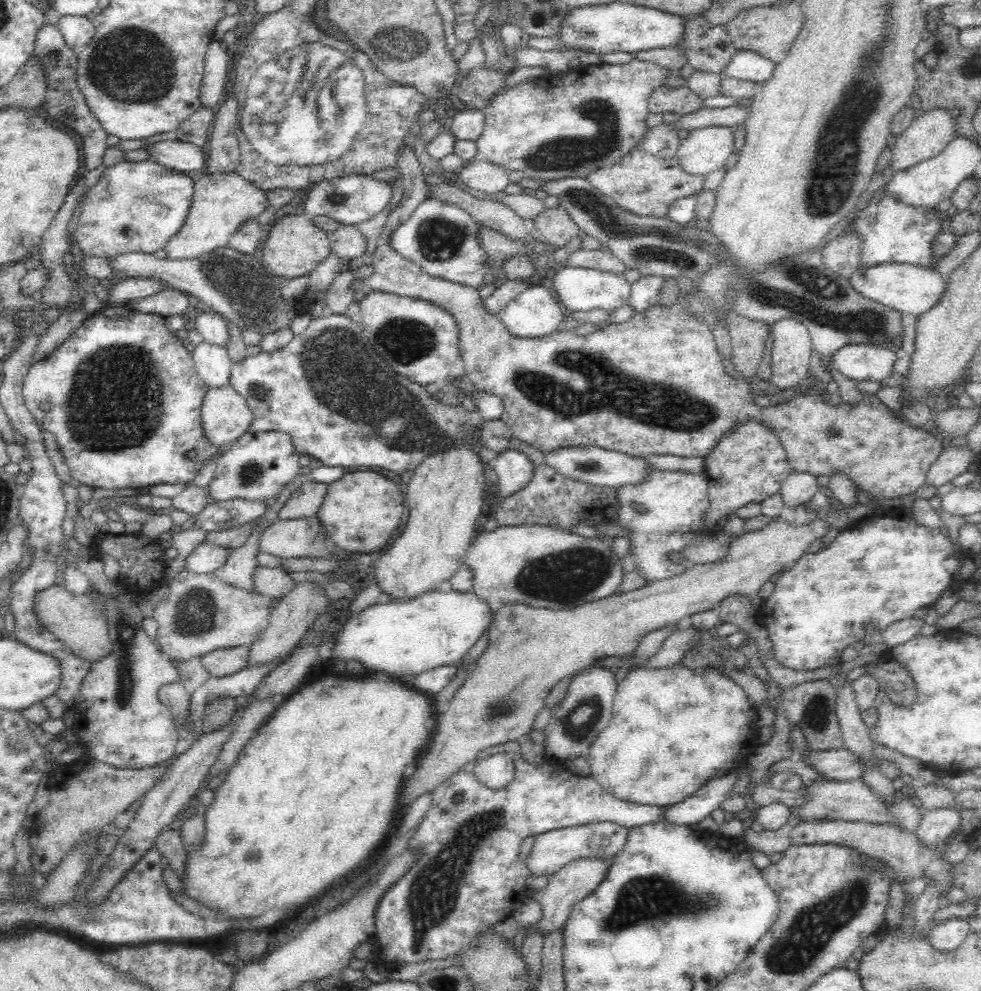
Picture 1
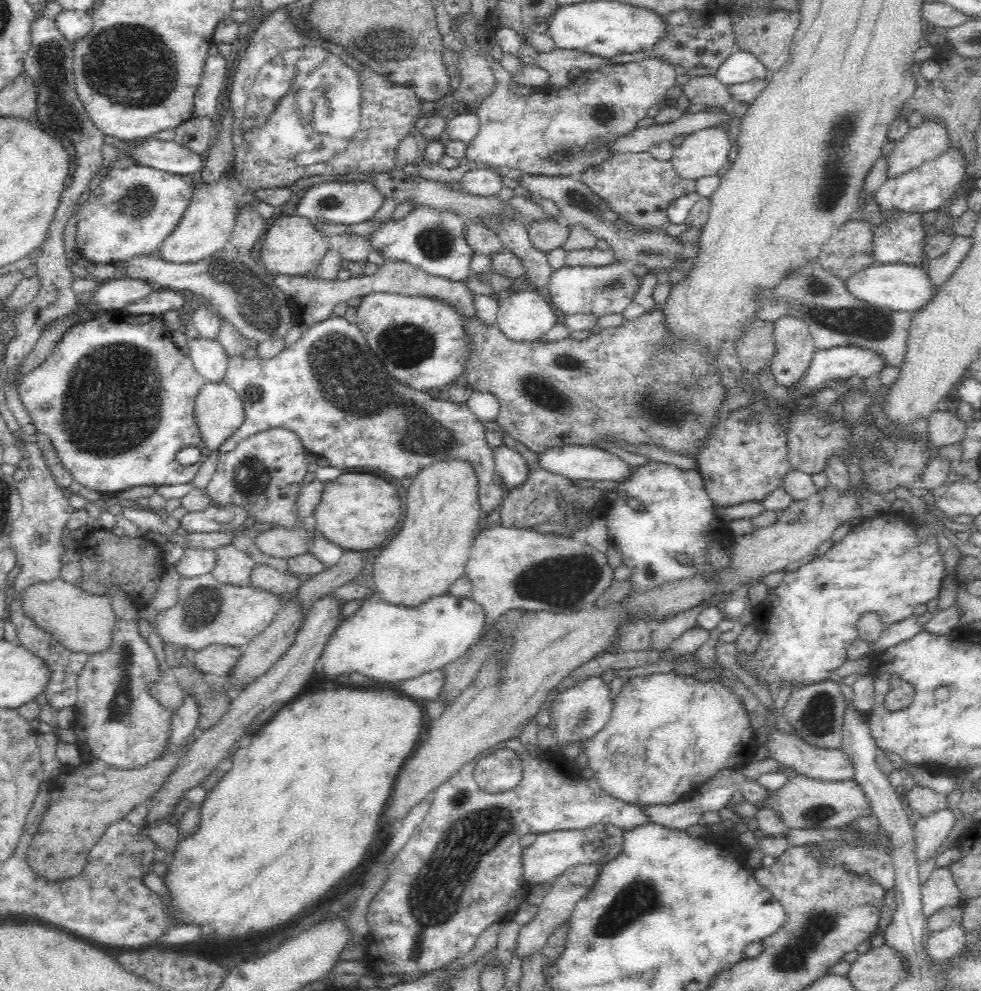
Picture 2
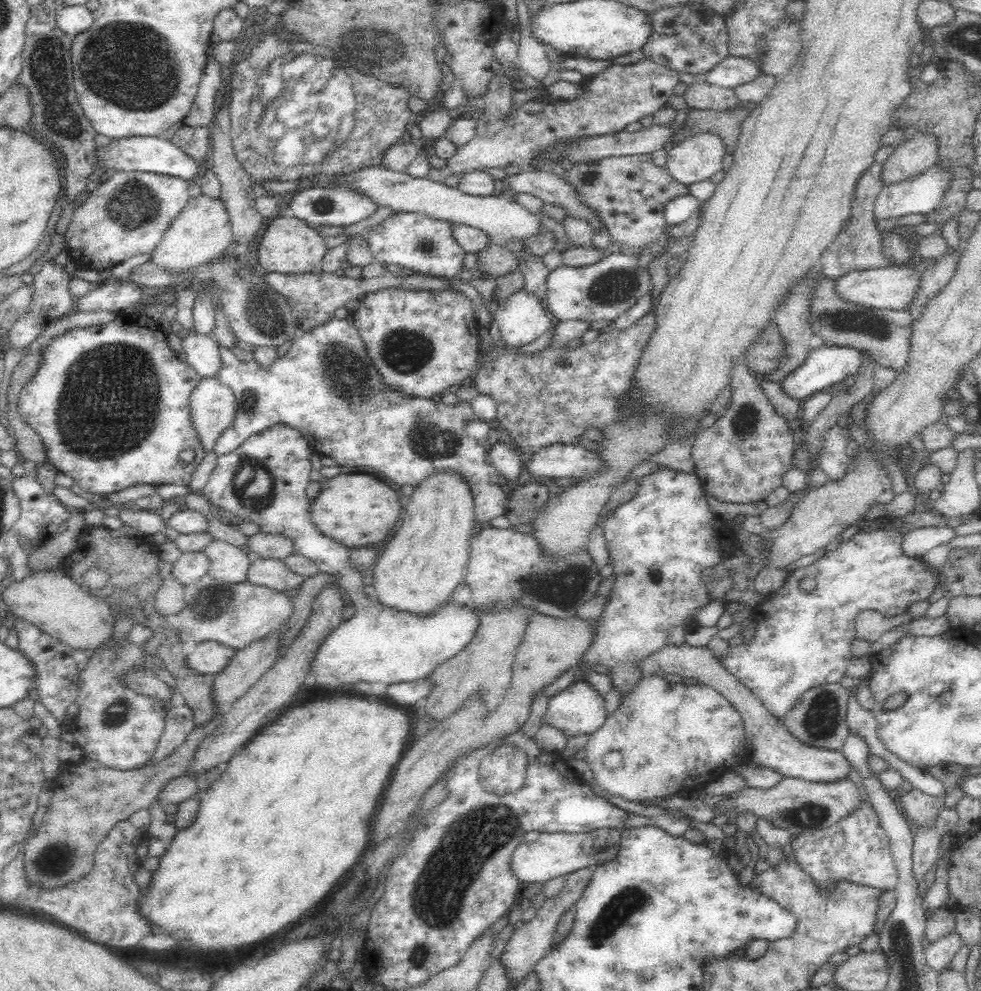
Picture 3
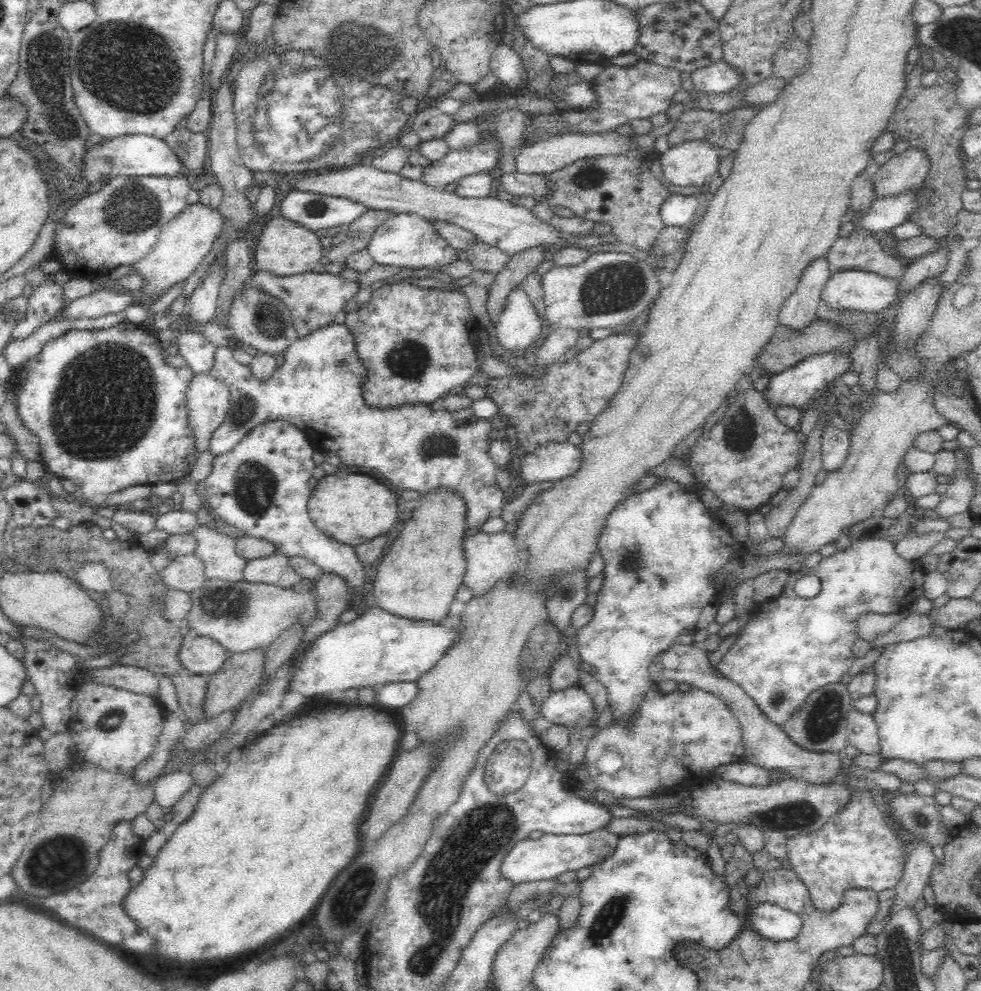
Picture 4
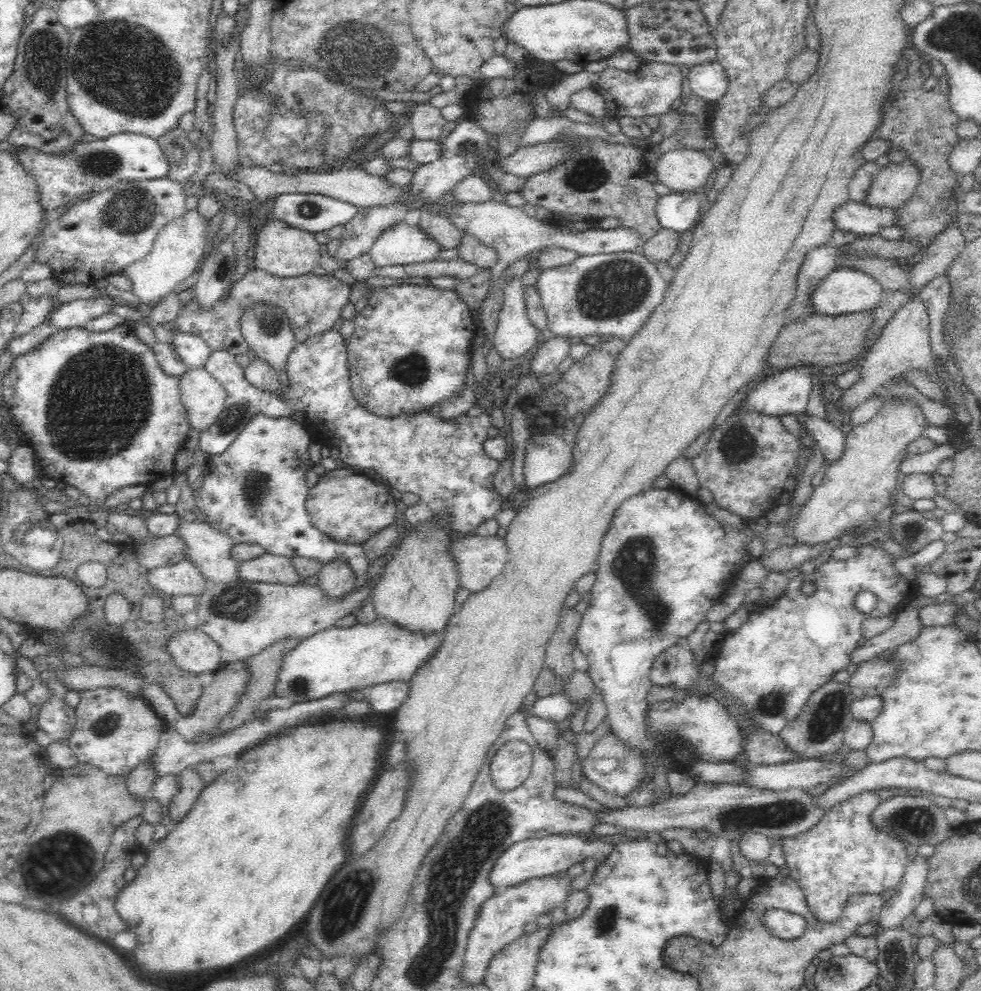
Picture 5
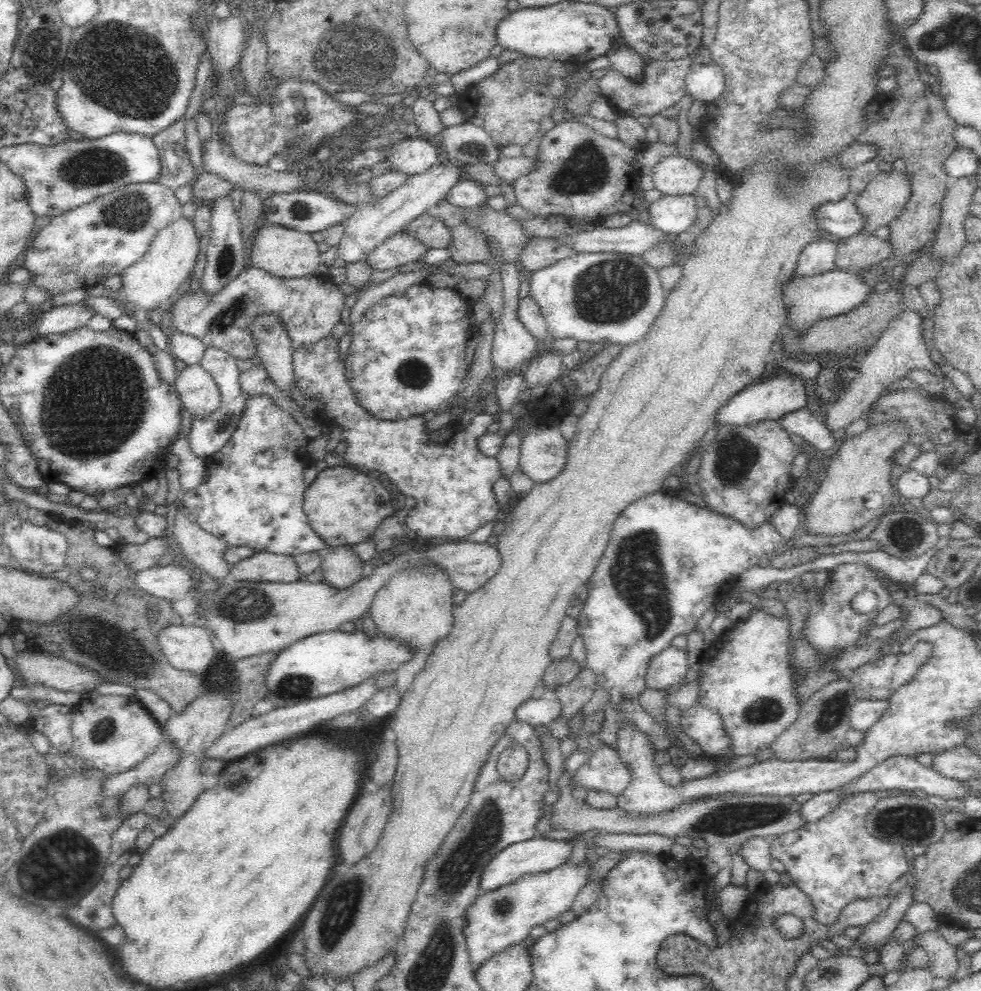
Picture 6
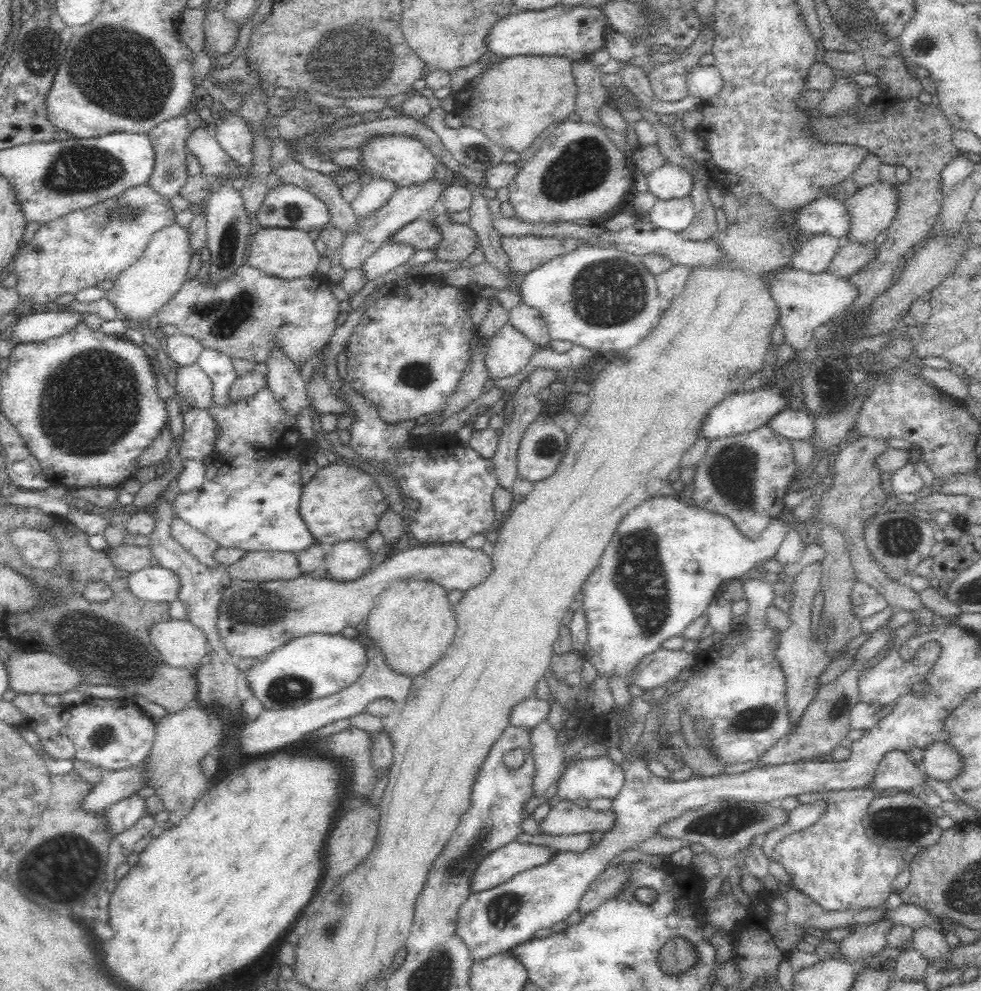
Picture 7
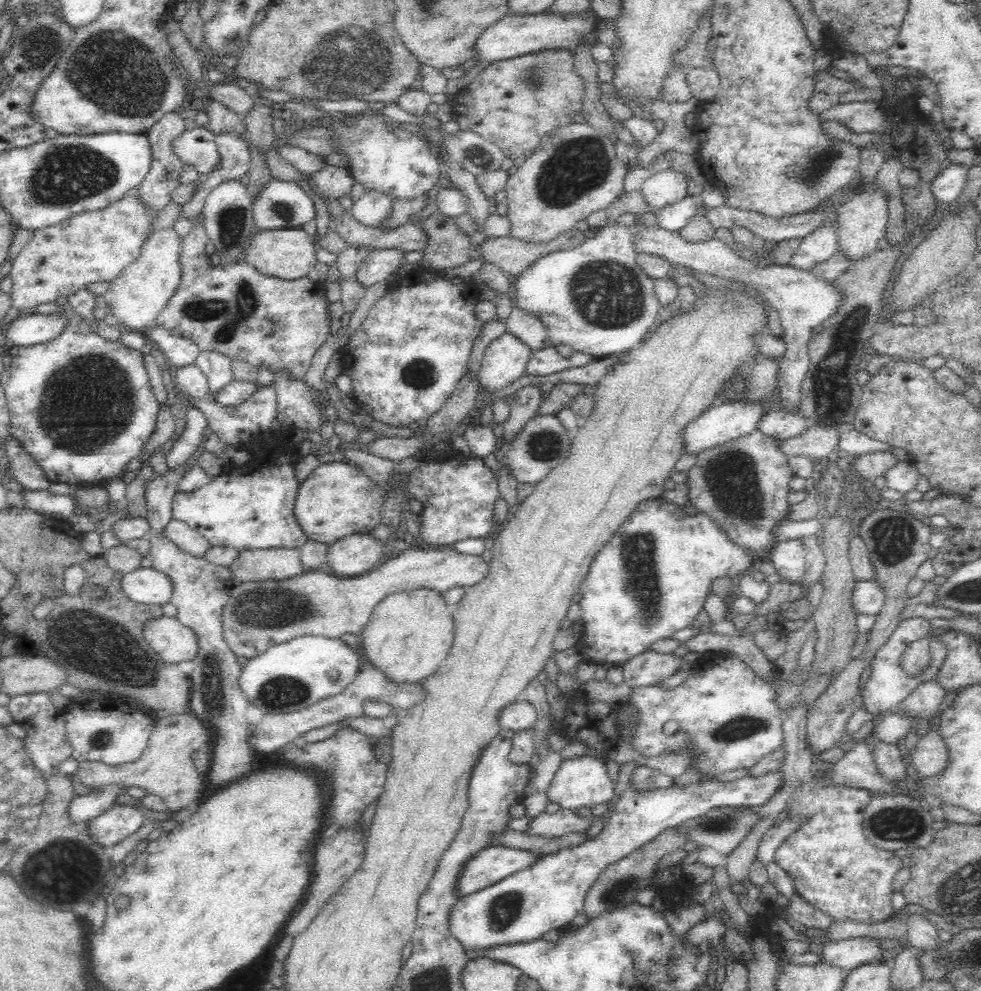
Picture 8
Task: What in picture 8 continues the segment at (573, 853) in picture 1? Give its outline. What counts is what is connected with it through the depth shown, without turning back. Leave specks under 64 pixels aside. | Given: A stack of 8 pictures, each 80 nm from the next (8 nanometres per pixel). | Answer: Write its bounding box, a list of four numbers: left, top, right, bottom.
[456,846,542,898]

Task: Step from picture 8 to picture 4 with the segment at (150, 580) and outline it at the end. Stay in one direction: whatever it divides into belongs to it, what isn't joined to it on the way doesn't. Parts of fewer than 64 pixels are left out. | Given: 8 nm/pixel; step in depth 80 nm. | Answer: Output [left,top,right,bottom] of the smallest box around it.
[159,554,207,593]

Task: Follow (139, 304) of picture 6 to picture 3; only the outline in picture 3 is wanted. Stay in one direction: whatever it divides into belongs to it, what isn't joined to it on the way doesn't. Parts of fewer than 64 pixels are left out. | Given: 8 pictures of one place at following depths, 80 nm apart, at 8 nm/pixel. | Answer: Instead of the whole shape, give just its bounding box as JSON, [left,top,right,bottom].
[149,193,233,274]

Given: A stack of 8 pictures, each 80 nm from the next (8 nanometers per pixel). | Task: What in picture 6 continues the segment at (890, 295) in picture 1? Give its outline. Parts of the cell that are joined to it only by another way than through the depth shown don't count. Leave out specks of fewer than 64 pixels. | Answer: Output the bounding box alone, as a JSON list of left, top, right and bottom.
[782,268,874,332]

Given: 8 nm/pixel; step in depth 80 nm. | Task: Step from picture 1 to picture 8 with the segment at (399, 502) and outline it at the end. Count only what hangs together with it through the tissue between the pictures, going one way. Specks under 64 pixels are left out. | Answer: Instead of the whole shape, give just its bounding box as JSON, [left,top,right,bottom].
[293,462,385,546]

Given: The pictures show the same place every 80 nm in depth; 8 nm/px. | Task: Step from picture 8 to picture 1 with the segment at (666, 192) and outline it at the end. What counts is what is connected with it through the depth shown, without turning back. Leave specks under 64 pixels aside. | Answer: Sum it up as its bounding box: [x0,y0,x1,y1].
[676,126,734,175]

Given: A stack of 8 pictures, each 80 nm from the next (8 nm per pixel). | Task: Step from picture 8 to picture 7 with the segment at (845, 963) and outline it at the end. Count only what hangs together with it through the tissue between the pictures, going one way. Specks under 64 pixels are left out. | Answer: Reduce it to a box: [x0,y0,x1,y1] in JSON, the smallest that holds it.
[839,918,893,965]

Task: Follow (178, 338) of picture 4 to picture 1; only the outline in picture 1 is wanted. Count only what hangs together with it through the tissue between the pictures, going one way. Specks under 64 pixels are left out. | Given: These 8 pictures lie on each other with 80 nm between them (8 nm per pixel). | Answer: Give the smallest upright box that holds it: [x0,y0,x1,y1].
[190,341,233,387]

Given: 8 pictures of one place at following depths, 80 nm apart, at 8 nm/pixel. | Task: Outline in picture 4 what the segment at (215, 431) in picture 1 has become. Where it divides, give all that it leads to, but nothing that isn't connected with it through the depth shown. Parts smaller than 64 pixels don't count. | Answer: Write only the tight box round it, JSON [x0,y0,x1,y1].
[186,373,230,453]

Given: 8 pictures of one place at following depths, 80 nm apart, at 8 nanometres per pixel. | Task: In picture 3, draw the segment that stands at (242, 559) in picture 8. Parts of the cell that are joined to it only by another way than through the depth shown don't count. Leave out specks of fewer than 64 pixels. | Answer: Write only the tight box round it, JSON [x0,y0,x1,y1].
[247,557,305,592]

